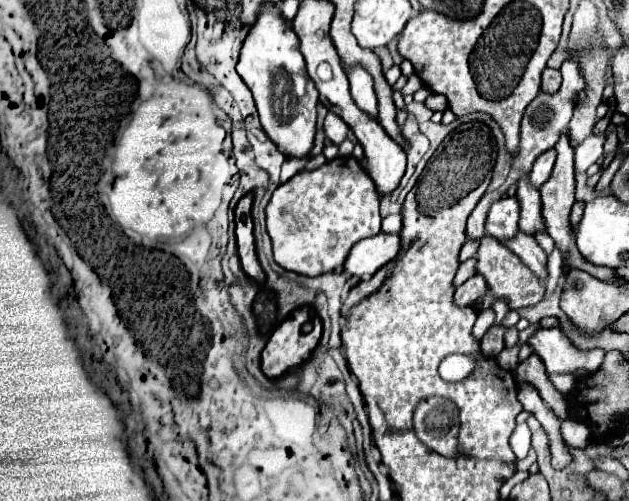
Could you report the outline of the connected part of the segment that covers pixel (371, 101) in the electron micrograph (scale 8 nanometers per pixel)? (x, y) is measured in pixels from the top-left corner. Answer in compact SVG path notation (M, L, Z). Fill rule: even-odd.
M354 67L352 71L348 71L348 81L350 81L350 91L352 91L354 103L364 113L377 118L378 103L376 103L376 93L374 93L374 87L372 87L372 77L368 75L368 71L362 69L362 67Z

